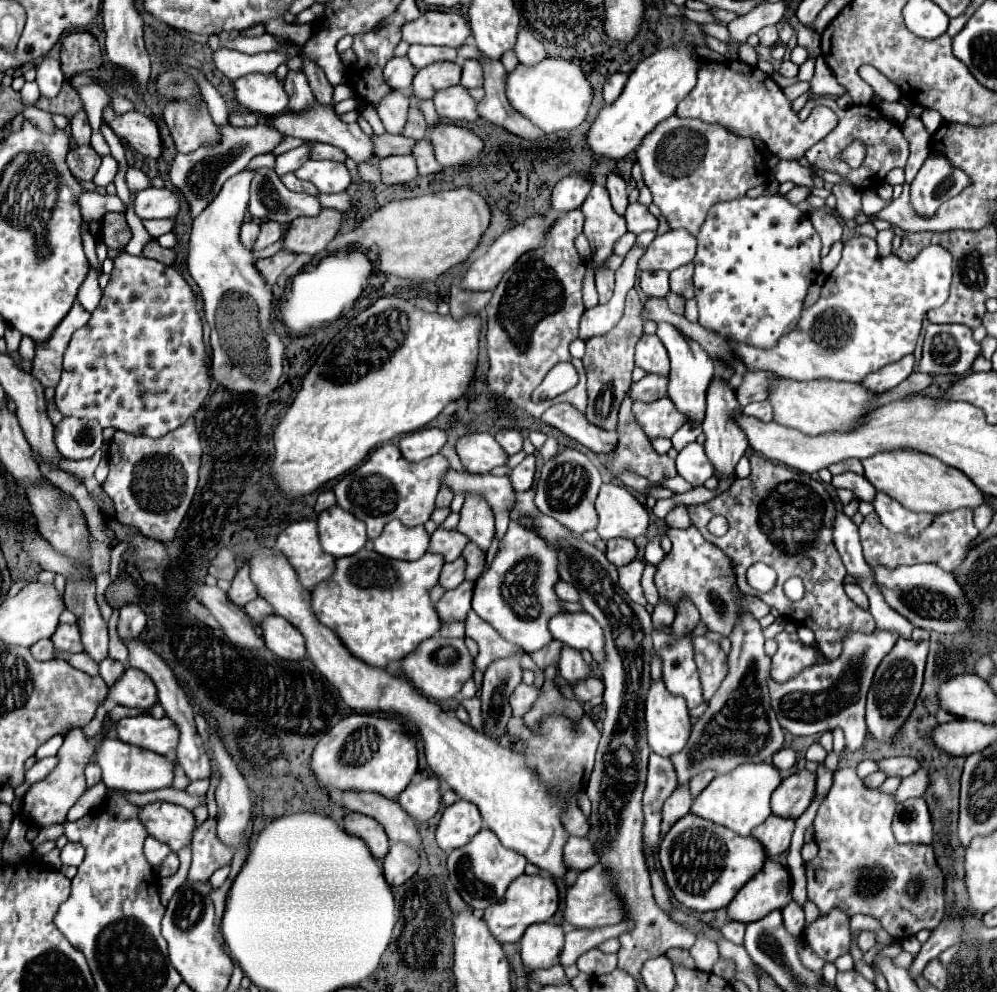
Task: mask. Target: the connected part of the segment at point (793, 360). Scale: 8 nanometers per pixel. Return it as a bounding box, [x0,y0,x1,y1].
[729,235,951,383]

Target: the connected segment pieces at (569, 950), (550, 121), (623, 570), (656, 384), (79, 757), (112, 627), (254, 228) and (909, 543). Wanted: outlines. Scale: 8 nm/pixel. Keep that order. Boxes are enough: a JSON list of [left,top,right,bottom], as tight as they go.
[[561,923,627,965],[505,59,591,133],[617,559,647,605],[629,375,667,403],[23,729,95,827],[108,609,129,663],[241,221,259,249],[859,507,977,571]]

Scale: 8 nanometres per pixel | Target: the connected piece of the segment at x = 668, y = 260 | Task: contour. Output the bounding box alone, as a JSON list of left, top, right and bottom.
[639,231,697,271]

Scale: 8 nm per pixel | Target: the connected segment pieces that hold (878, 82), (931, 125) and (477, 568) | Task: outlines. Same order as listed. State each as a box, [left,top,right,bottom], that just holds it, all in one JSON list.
[[859,65,901,101],[921,109,945,135],[461,543,485,581]]

